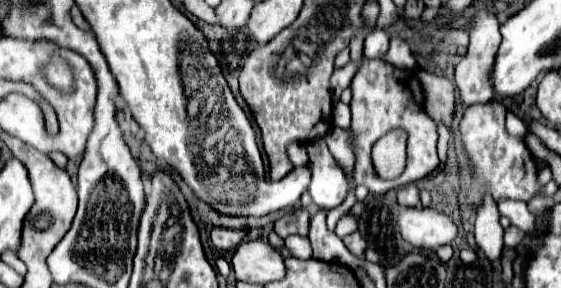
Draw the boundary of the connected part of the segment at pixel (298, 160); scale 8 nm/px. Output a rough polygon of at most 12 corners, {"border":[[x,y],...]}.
{"border":[[304,143],[288,147],[294,167],[308,165],[308,153]]}

